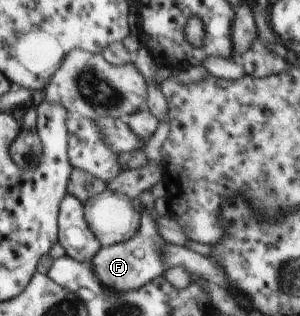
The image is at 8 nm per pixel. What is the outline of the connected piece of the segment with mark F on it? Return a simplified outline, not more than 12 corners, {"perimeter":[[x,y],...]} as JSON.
{"perimeter":[[153,218],[101,246],[90,261],[101,285],[136,291],[166,271]]}

